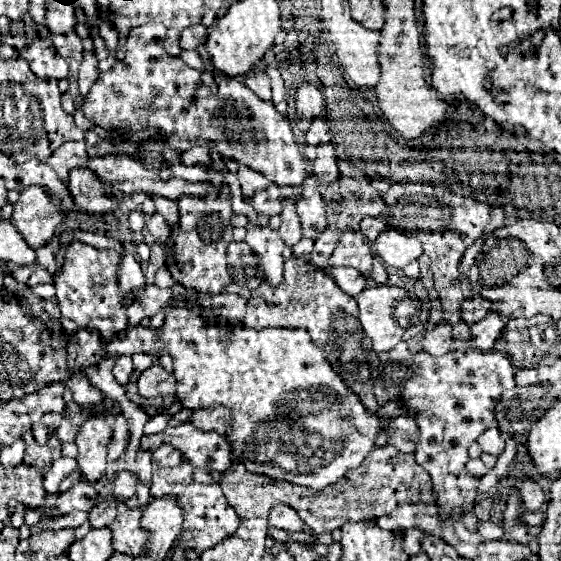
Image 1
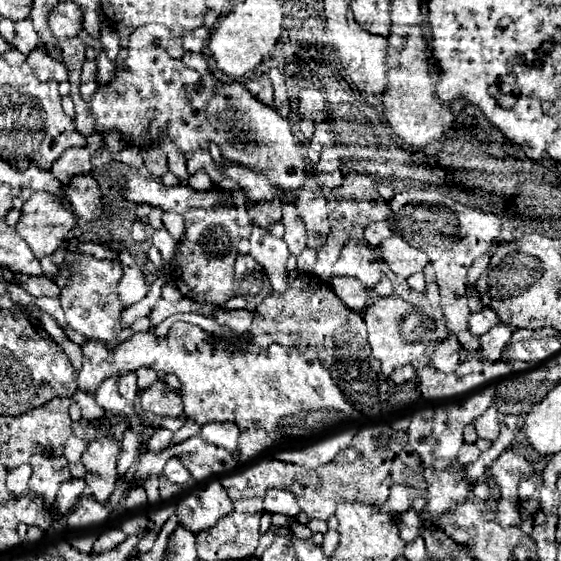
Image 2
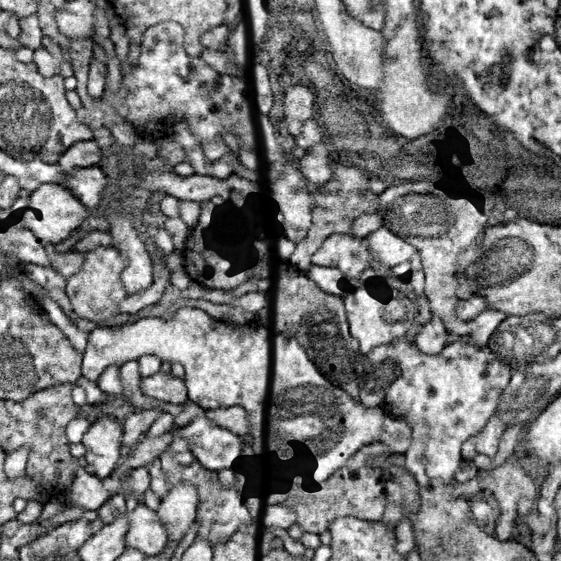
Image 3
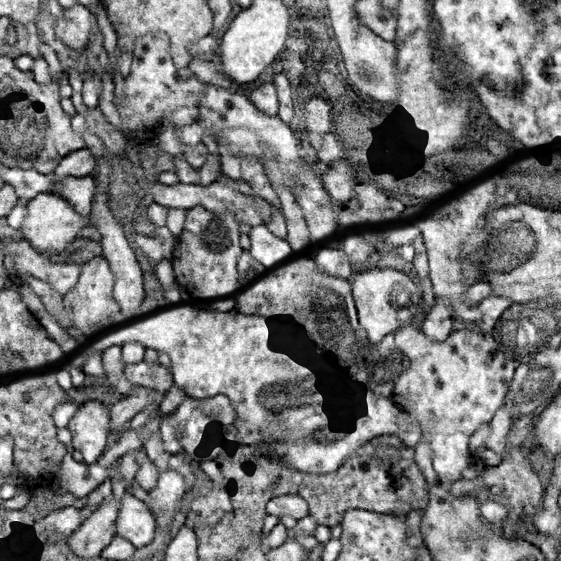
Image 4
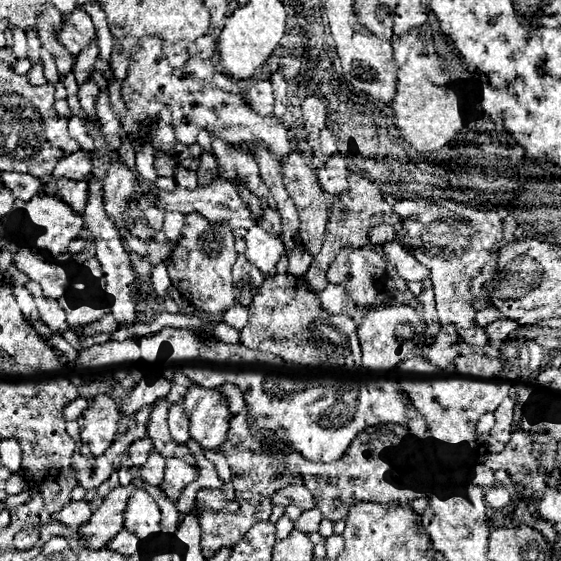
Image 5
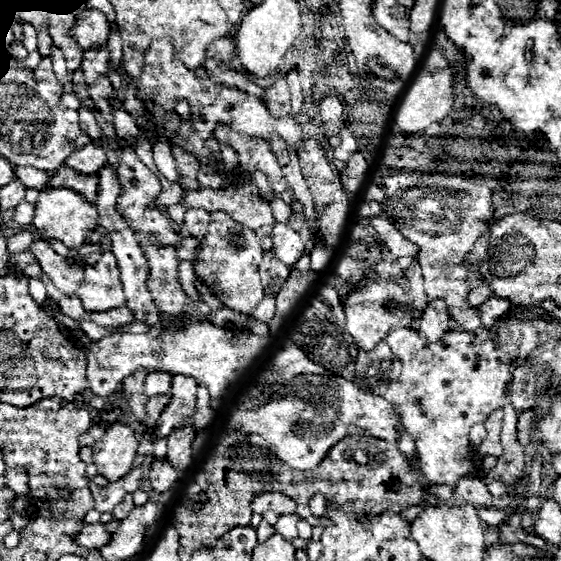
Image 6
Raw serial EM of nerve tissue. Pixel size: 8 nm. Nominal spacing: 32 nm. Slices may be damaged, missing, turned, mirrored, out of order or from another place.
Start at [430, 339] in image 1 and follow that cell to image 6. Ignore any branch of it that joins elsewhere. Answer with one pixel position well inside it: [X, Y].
[433, 325]

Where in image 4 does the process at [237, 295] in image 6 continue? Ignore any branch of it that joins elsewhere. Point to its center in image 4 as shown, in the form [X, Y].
[204, 260]

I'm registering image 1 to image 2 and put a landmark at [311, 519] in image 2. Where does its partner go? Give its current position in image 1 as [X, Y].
[316, 533]

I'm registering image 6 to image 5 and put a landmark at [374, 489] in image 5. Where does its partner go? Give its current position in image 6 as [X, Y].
[356, 497]

